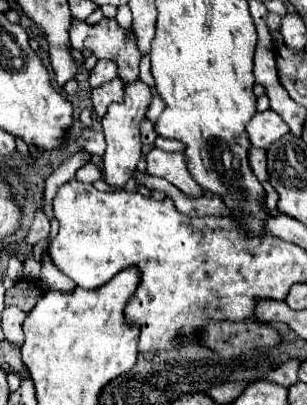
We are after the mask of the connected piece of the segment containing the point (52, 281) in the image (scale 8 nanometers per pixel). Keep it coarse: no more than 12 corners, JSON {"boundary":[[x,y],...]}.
{"boundary":[[44,253],[40,281],[50,291],[72,293],[74,281],[66,277]]}

